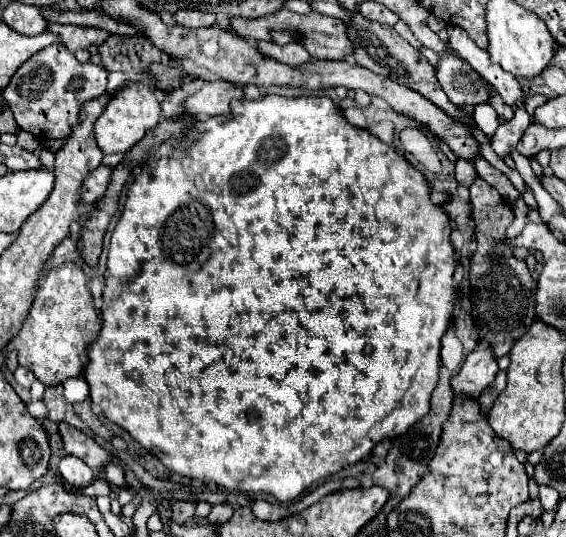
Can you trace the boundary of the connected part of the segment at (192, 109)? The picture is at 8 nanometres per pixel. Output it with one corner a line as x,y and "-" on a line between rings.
225,80
205,82
205,86
197,94
185,98
181,106
183,106
183,112
193,118
201,118
201,116
207,118
217,114
229,114
229,102
233,98
237,100
243,98
243,92
239,86

